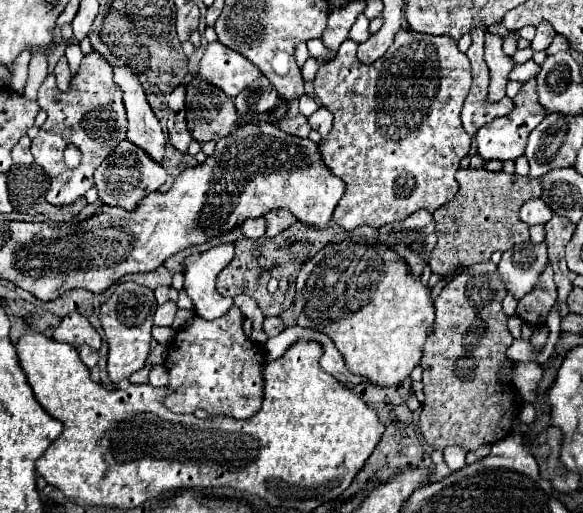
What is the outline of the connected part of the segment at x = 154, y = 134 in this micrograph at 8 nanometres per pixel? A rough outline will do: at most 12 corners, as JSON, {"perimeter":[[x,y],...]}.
{"perimeter":[[112,67],[124,93],[128,141],[156,163],[166,135],[140,81],[128,67]]}

